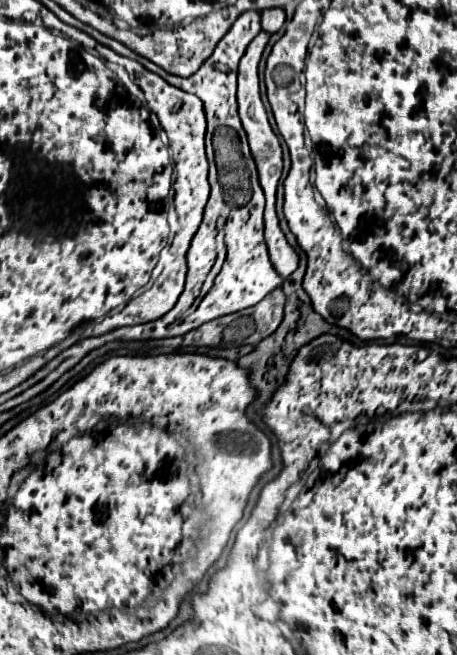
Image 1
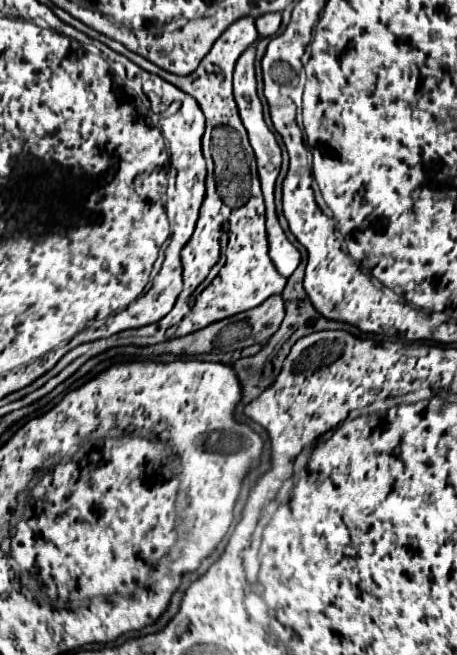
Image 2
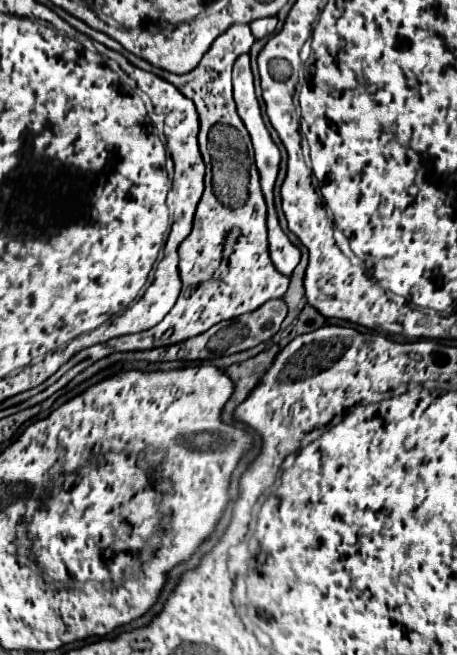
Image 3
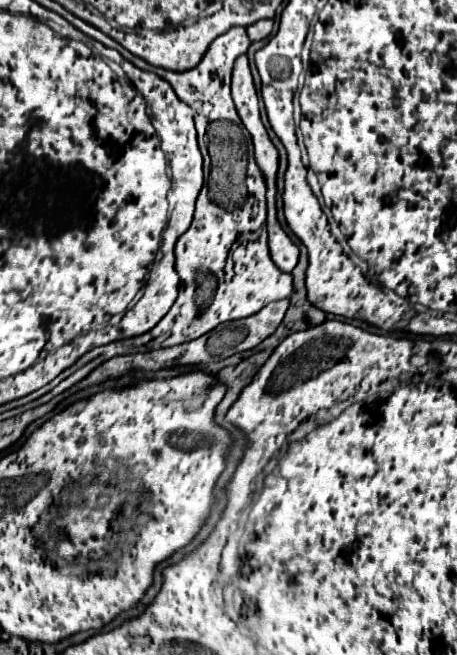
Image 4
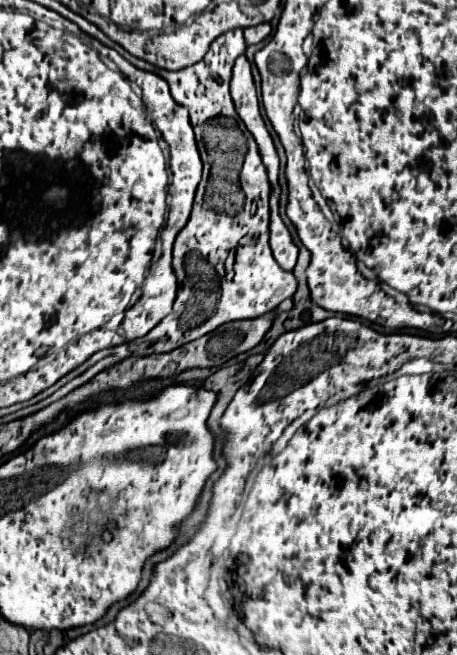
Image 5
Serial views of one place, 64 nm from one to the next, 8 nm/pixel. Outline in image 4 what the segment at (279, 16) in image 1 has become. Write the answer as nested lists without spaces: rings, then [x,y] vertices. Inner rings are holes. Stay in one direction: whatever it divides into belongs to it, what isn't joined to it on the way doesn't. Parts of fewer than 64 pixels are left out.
[[[266,18],[266,20],[258,20],[258,22],[250,24],[246,30],[248,30],[250,40],[256,42],[256,40],[266,38],[266,36],[272,32],[272,26],[274,26],[274,20],[268,20],[268,18]]]

